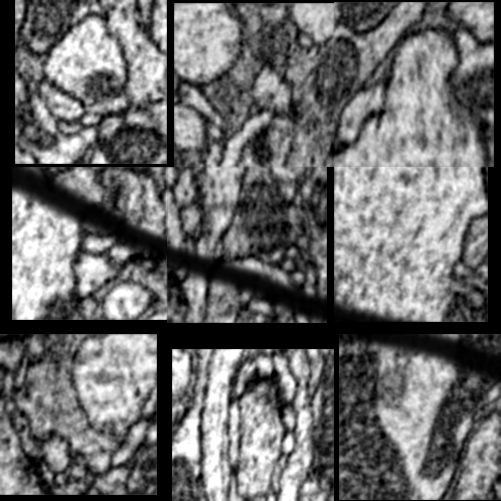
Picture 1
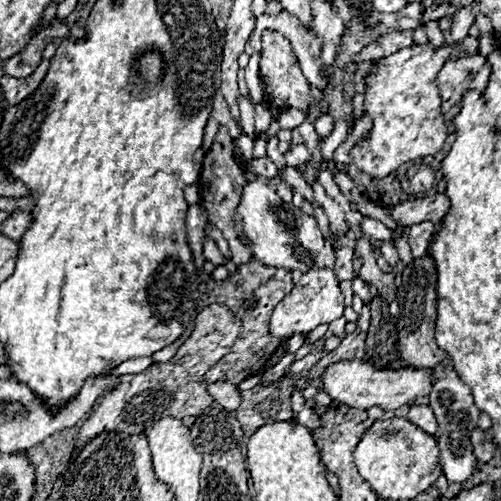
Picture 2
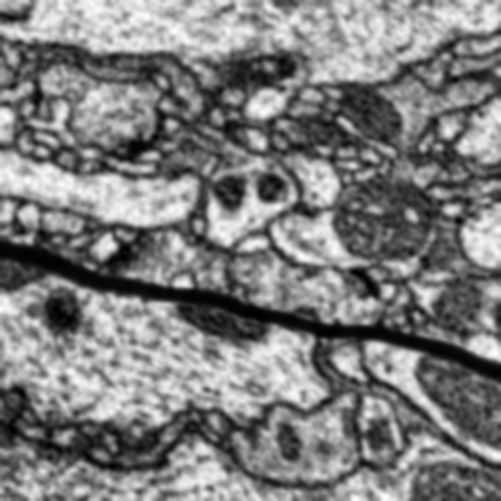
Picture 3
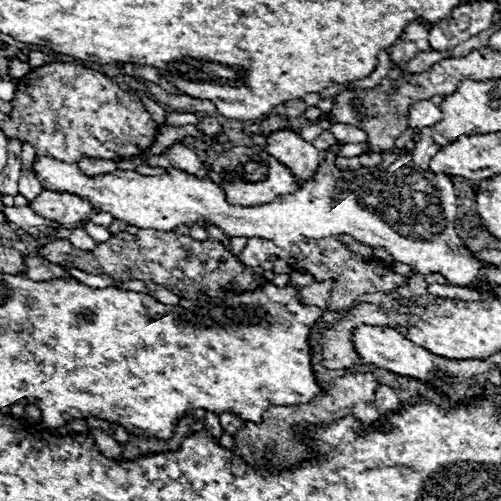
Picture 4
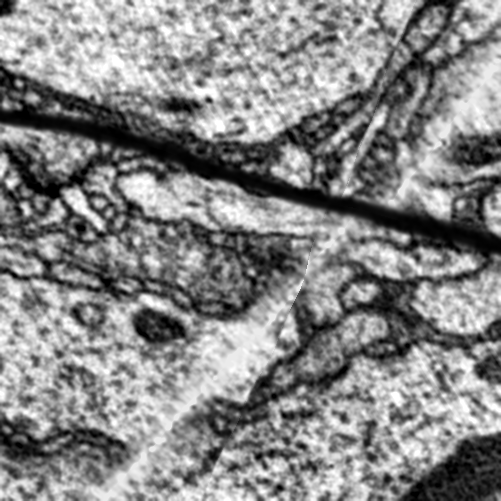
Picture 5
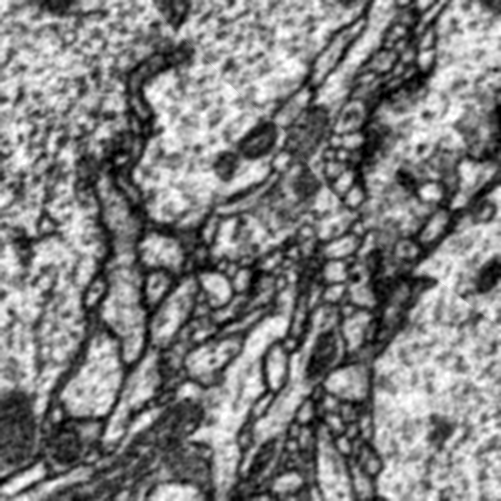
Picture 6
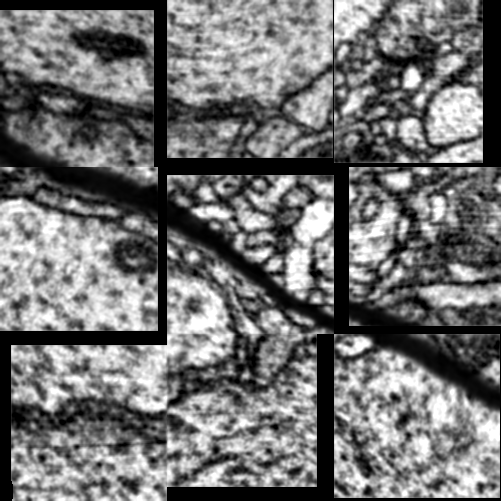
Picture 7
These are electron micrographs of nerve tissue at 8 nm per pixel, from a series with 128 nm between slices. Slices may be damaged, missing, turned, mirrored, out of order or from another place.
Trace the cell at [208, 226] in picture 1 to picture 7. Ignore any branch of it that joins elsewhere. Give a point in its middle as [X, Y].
[312, 107]

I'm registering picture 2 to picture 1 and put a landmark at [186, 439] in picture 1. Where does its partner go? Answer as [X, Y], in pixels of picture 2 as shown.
[355, 80]

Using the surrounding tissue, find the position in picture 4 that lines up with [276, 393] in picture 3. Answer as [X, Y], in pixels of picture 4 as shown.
[286, 399]

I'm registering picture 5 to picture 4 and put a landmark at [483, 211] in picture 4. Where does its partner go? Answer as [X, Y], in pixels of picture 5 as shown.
[479, 223]

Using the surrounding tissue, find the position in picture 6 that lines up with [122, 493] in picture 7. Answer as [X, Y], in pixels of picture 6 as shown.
[119, 18]

